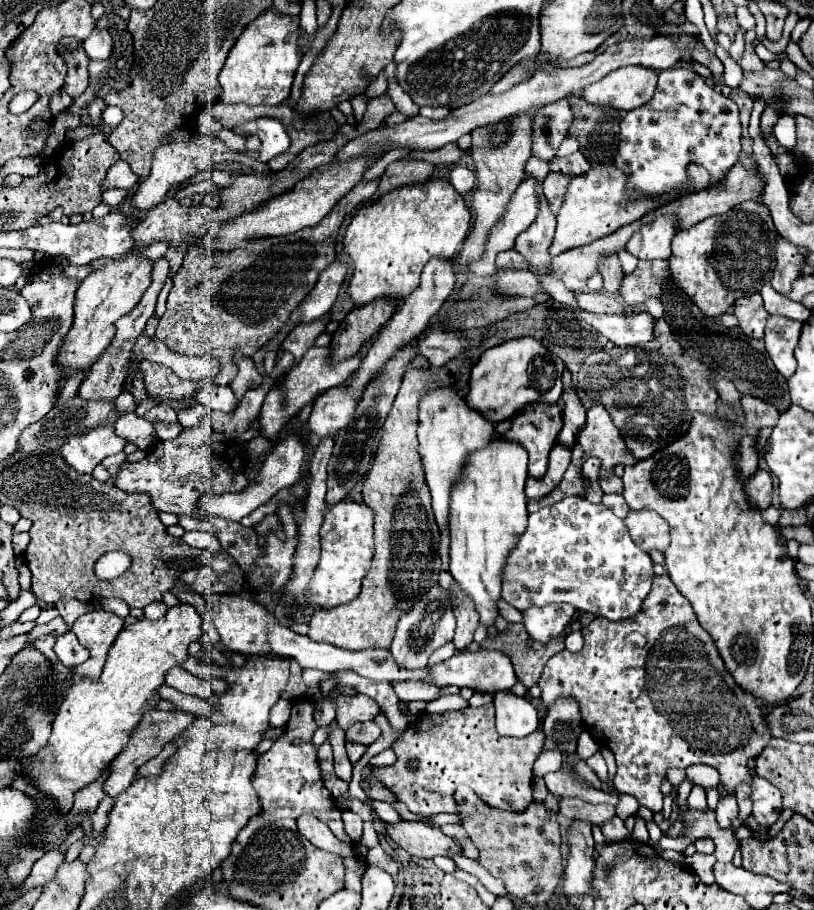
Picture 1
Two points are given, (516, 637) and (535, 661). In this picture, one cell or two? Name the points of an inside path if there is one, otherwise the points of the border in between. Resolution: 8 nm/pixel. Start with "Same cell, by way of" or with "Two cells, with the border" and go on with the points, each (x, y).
Same cell, by way of (524, 652)

